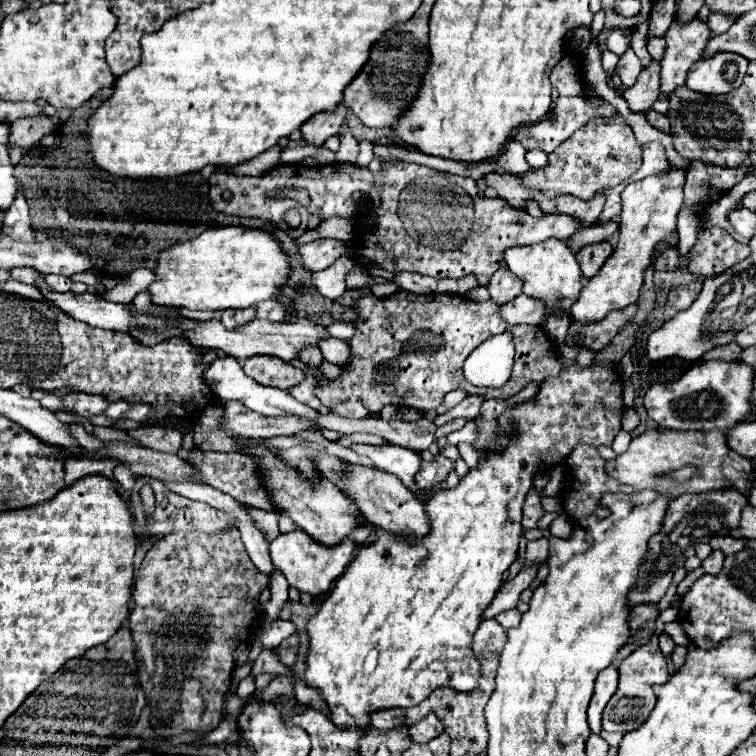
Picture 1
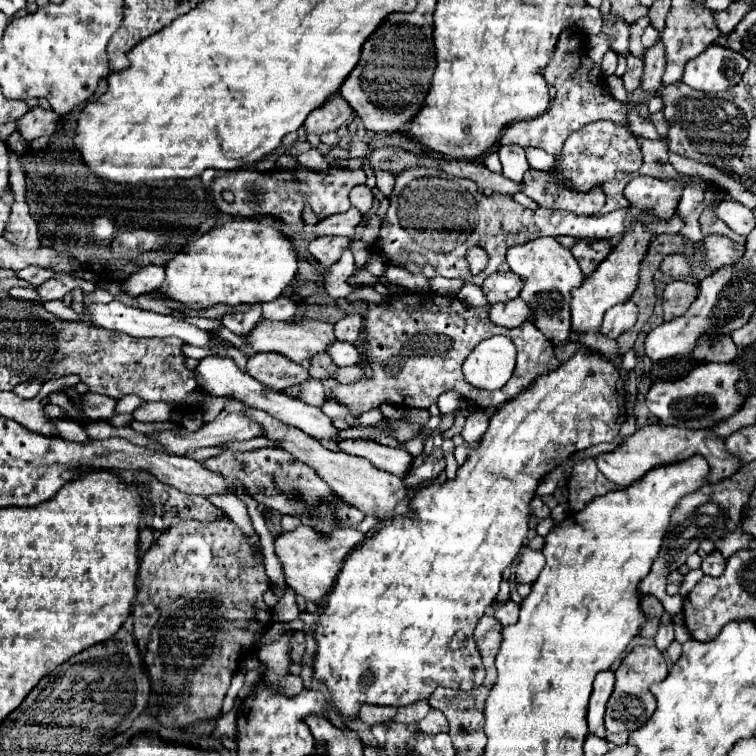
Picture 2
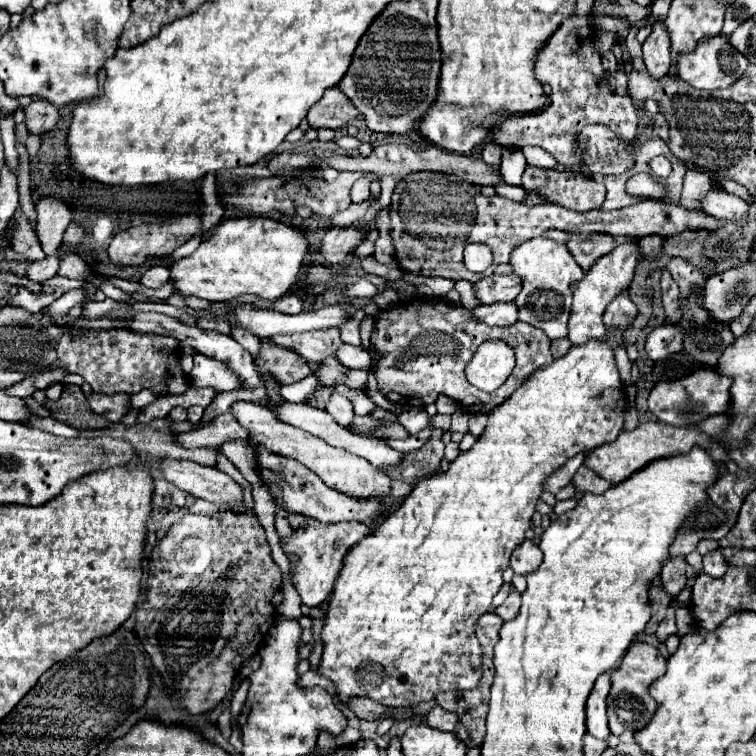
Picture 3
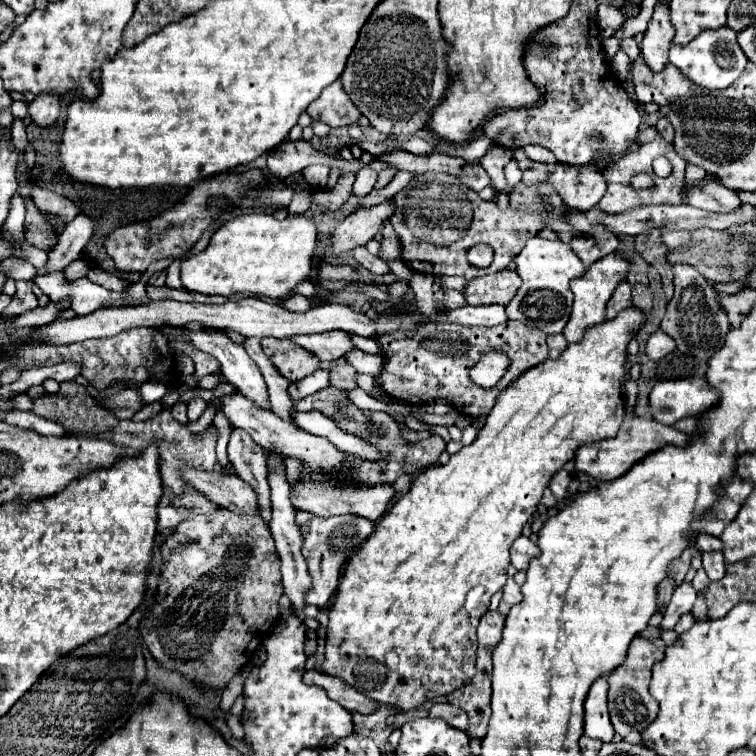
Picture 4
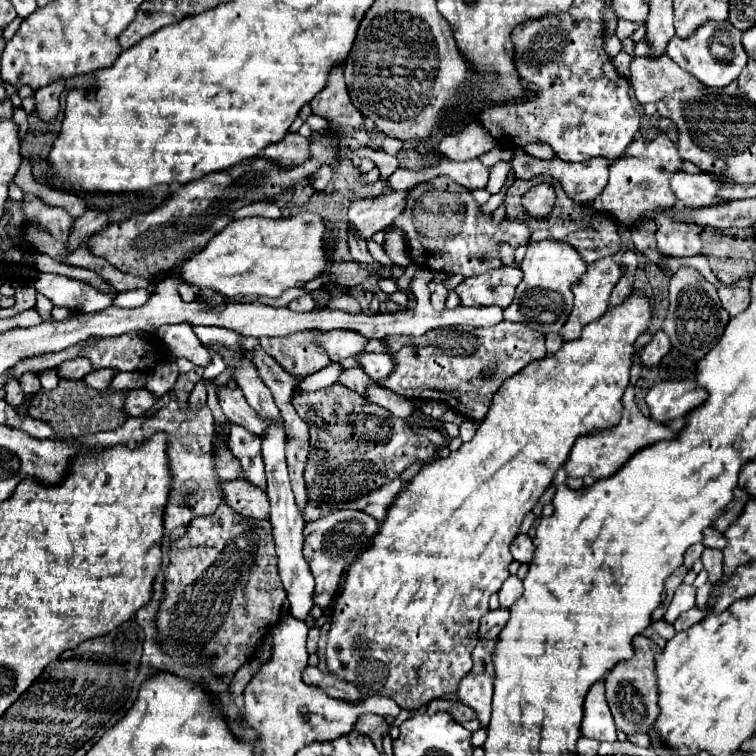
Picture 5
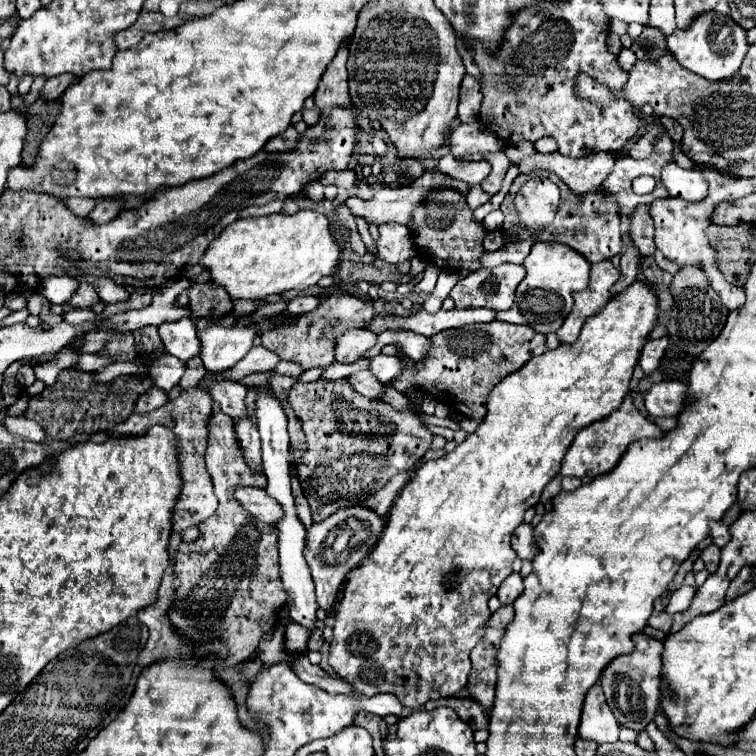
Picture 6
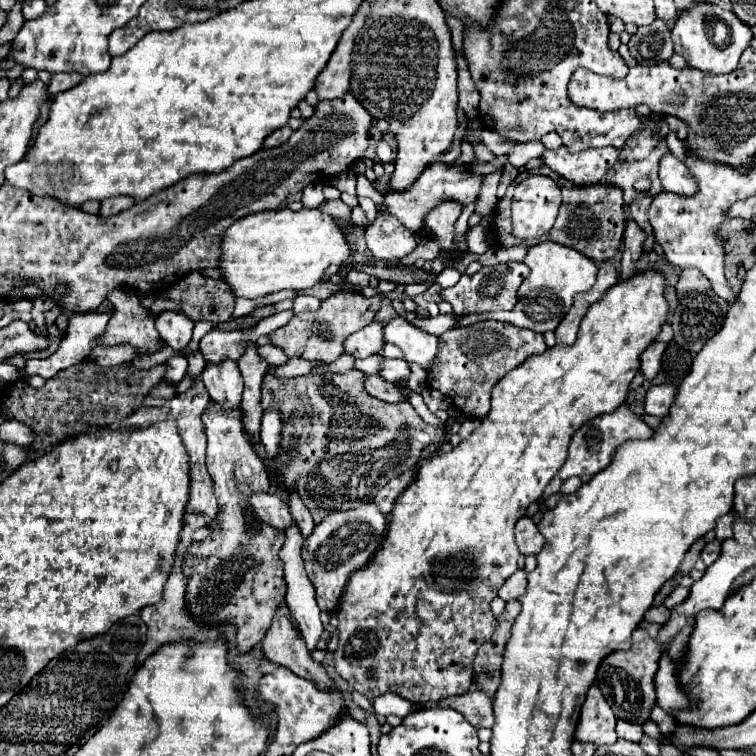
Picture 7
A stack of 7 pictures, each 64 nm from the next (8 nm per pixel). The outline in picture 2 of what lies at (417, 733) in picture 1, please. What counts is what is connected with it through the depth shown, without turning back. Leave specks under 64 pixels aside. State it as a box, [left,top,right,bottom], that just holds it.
[416,710,448,734]

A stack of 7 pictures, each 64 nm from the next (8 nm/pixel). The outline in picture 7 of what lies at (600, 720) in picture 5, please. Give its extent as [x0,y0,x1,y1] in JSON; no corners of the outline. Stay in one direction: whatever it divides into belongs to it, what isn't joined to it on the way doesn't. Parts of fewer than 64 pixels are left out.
[574,684,618,746]

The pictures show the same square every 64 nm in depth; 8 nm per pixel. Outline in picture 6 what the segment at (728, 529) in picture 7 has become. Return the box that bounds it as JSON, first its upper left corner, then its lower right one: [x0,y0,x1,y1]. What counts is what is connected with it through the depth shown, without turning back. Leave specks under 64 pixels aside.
[710,520,730,548]

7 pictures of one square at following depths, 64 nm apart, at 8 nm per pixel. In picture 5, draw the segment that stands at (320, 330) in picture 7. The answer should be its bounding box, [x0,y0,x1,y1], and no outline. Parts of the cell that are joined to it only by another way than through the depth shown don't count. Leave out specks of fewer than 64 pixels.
[260,294,360,376]

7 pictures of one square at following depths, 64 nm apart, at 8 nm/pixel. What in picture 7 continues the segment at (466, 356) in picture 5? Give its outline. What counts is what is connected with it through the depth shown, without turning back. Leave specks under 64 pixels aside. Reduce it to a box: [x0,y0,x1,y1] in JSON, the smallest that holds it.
[426,320,546,420]

